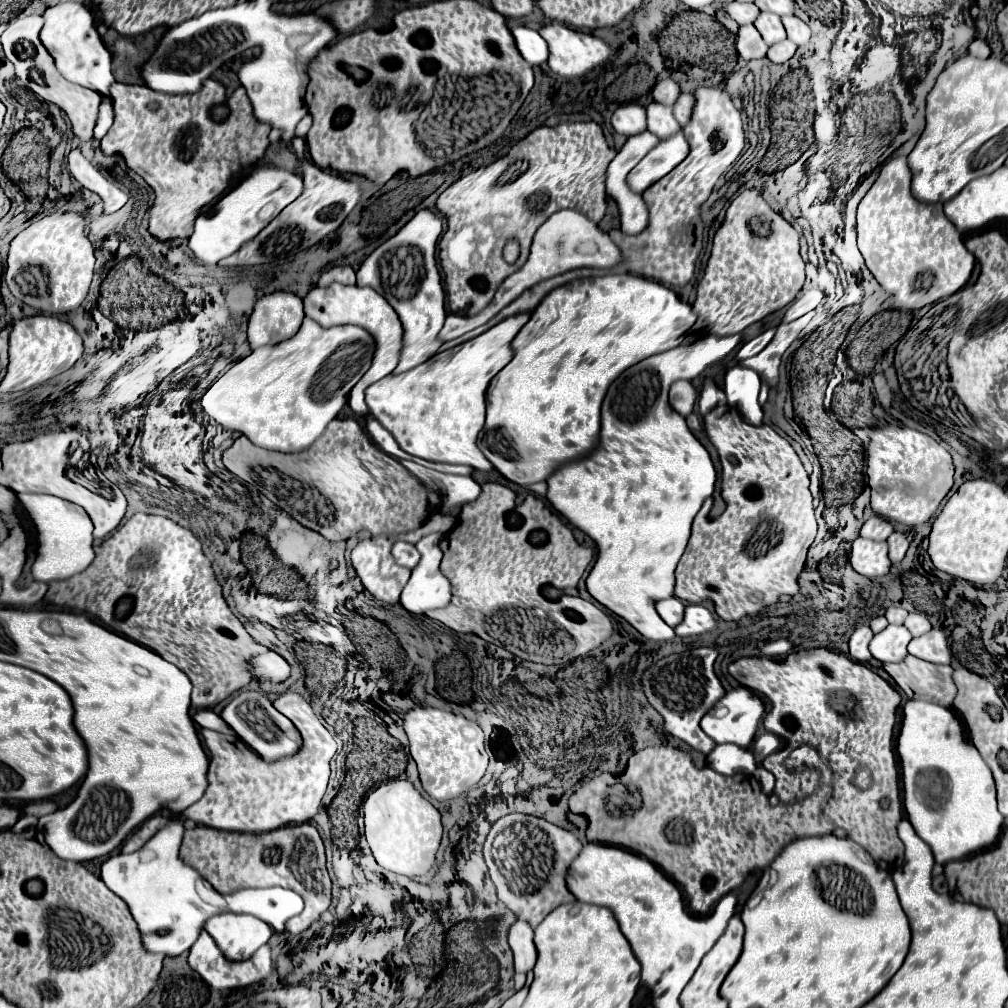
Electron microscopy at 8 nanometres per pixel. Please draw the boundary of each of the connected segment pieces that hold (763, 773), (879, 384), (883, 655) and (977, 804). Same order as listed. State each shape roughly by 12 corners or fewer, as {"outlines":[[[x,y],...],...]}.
{"outlines":[[[763,766],[753,776],[762,790],[770,795],[775,786],[775,777]],[[874,375],[880,403],[890,407],[892,393],[884,375]],[[888,625],[870,641],[870,653],[882,663],[908,655],[912,635]],[[906,701],[904,809],[940,865],[992,847],[990,767],[950,709]]]}

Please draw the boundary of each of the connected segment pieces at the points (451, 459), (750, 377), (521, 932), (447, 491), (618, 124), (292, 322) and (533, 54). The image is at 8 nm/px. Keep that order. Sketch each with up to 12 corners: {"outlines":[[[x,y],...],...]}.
{"outlines":[[[530,313],[366,389],[400,449],[492,469],[484,393]],[[734,365],[726,371],[728,403],[752,425],[762,425],[760,377]],[[516,921],[508,933],[514,967],[528,973],[536,965],[534,931]],[[408,469],[444,495],[444,509],[476,501],[482,487],[472,477],[434,469]],[[622,105],[612,115],[612,127],[622,135],[646,131],[646,109]],[[278,291],[256,301],[248,321],[252,349],[298,333],[302,299]],[[512,29],[520,55],[530,65],[546,63],[548,45],[538,31]]]}

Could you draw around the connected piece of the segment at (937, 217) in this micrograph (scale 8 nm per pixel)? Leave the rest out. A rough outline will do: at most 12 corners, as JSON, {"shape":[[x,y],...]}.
{"shape":[[902,155],[858,205],[858,249],[906,311],[954,295],[974,255],[912,197]]}

